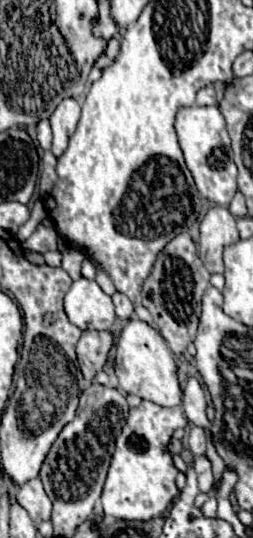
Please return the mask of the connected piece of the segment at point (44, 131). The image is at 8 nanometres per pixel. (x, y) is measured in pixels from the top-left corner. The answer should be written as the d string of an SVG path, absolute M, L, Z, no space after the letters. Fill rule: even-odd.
M41 119L37 123L37 139L41 143L41 147L47 151L51 147L51 127L49 127L49 119Z

